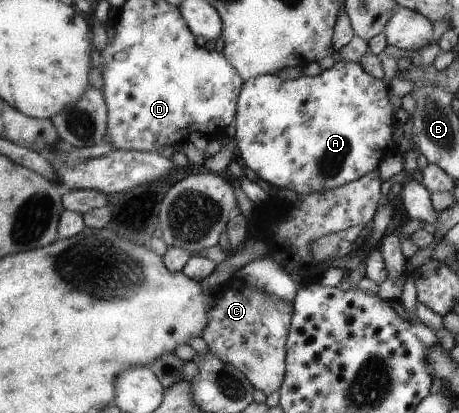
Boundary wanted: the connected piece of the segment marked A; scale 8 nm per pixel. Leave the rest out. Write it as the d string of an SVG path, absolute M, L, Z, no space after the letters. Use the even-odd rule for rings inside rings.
M345 60L336 61L330 69L321 70L316 76L301 76L295 79L285 80L273 74L261 74L251 80L244 81L244 87L241 90L237 100L237 109L235 117L235 142L239 148L239 155L243 163L253 169L259 179L263 179L271 186L279 189L279 192L295 196L309 195L309 193L321 193L325 189L339 187L348 184L353 180L359 179L366 173L371 173L378 169L381 161L387 154L397 153L396 139L394 138L395 129L393 129L393 111L391 111L391 99L387 95L387 87L383 79L375 79L369 75L359 62L346 62Z

